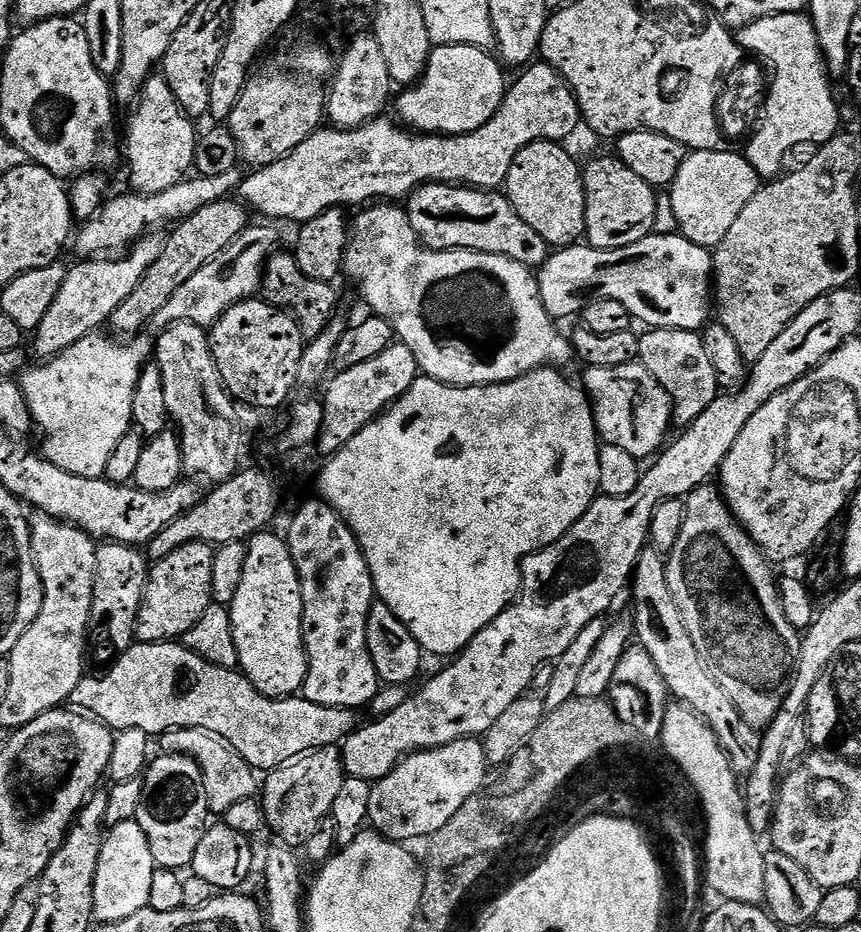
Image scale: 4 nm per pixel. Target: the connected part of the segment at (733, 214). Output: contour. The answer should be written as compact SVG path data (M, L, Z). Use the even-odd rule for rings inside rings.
M704 152L689 153L670 186L669 198L681 237L697 249L710 252L723 243L742 214L742 210L759 195L759 171L747 157L720 158Z

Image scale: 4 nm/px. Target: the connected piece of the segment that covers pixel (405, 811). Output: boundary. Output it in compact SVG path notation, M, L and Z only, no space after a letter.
M449 746L403 759L387 779L377 781L372 788L368 814L371 827L387 840L409 842L408 840L416 840L419 836L430 838L438 830L442 830L442 826L455 821L461 815L459 812L463 810L464 803L483 786L484 775L490 772L483 747L468 747L472 746Z

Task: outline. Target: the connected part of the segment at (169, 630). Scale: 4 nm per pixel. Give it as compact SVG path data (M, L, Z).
M187 544L151 569L136 634L141 644L163 644L187 637L214 604L212 579L216 552L211 544Z

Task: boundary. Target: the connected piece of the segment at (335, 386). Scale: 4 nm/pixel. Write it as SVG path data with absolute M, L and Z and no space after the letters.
M393 343L383 356L360 367L336 374L327 385L328 397L323 397L324 421L320 431L318 449L324 458L331 458L341 452L355 436L368 427L373 420L388 411L397 400L403 399L422 373L419 362L405 344Z

